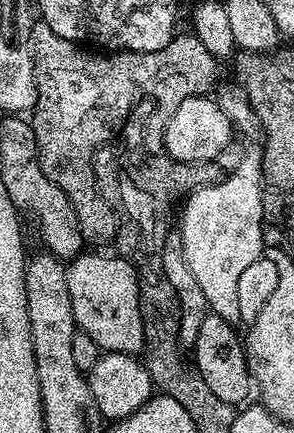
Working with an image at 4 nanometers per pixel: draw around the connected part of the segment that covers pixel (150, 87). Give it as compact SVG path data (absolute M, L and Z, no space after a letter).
M37 22L33 25L33 35L31 43L33 45L33 73L35 74L35 82L37 83L37 104L31 113L31 123L35 130L35 142L39 150L39 166L43 166L43 174L47 178L51 178L51 182L55 182L55 186L59 186L59 190L63 190L63 194L67 194L67 198L71 202L71 206L75 206L75 218L79 218L79 230L83 234L86 245L89 246L109 246L109 236L113 236L113 212L109 212L109 208L105 208L104 199L97 200L97 192L93 192L93 172L89 172L89 168L95 162L97 154L96 143L89 140L89 132L93 132L96 138L104 138L116 132L122 131L126 127L125 114L129 111L129 107L138 97L144 97L144 94L161 95L169 92L172 95L177 95L179 98L186 100L193 96L204 96L210 90L209 87L217 80L217 64L219 64L218 57L211 55L207 50L207 46L203 46L203 42L199 42L199 38L192 34L174 35L171 42L167 42L167 46L163 46L161 50L155 51L125 51L118 52L116 50L110 51L106 54L101 50L90 50L88 47L82 46L80 43L69 41L65 44L67 38L59 38L59 34L55 34L55 30L51 30L43 22Z

